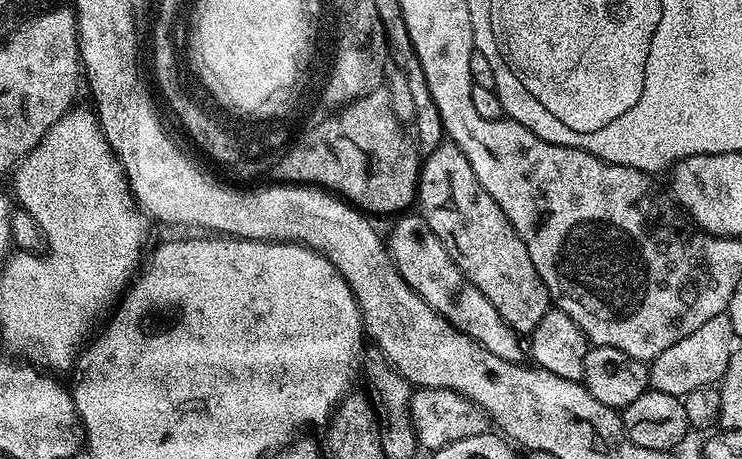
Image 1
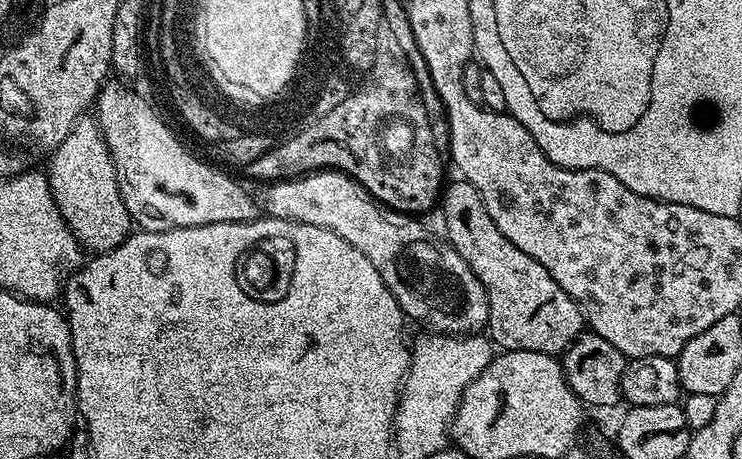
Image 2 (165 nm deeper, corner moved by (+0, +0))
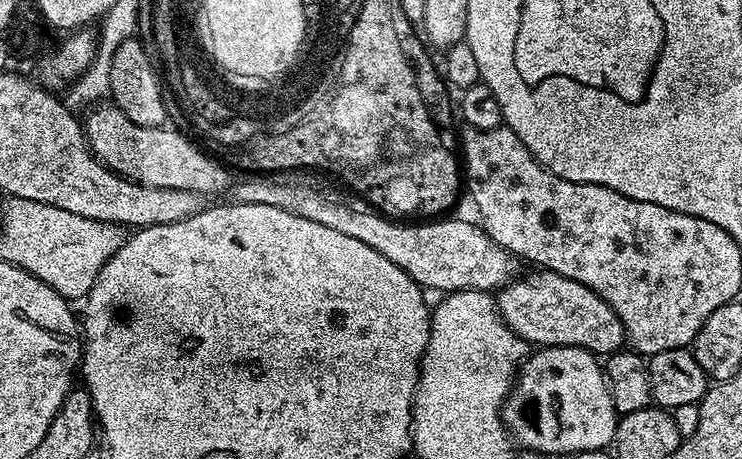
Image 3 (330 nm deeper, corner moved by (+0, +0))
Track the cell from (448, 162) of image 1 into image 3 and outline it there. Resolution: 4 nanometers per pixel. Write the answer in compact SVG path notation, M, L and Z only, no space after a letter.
M532 270L529 276L522 276L499 289L495 302L504 325L529 346L574 346L594 352L600 358L625 347L624 327L618 314L594 290L582 286L582 282L562 278L562 274L543 270Z

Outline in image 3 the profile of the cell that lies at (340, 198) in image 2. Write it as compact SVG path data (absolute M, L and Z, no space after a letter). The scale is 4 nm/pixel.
M111 102L93 107L88 114L82 120L88 147L104 167L124 179L151 188L190 190L206 198L211 198L215 192L229 191L227 170L214 157L207 156L198 145L191 144L182 133L175 132L169 126L138 126L138 122L130 122L130 118L126 118L126 114L122 114L122 110Z

